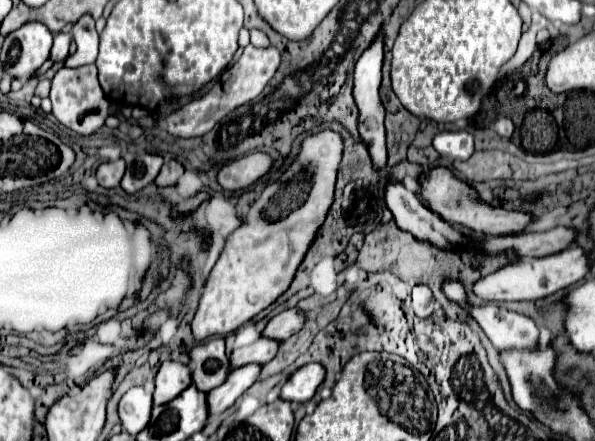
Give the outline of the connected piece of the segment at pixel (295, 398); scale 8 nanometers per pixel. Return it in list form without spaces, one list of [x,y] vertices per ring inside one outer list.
[[[306,364],[302,368],[298,368],[282,386],[280,390],[280,398],[294,402],[294,404],[302,404],[308,402],[316,388],[320,386],[320,382],[324,380],[324,368],[320,364]]]

